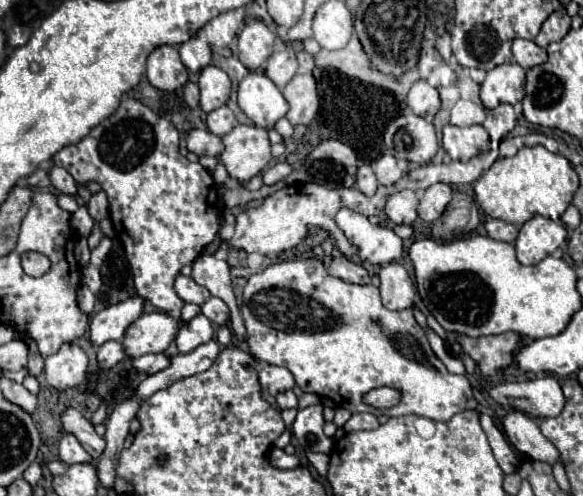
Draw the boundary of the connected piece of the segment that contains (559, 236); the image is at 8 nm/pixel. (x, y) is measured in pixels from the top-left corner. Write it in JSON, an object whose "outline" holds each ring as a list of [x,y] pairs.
{"outline":[[[535,215],[521,229],[515,241],[517,259],[523,265],[537,265],[567,239],[567,229],[547,217]]]}

